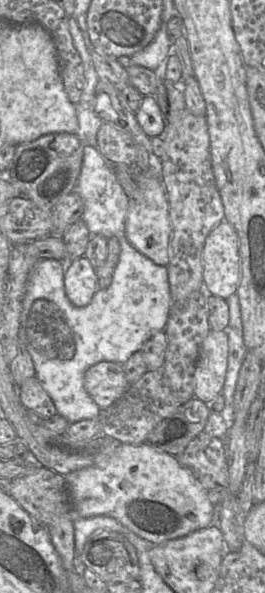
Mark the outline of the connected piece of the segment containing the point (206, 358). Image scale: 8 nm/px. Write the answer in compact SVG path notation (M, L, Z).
M211 331L203 340L194 372L194 396L209 403L221 394L228 358L228 337L225 331Z

